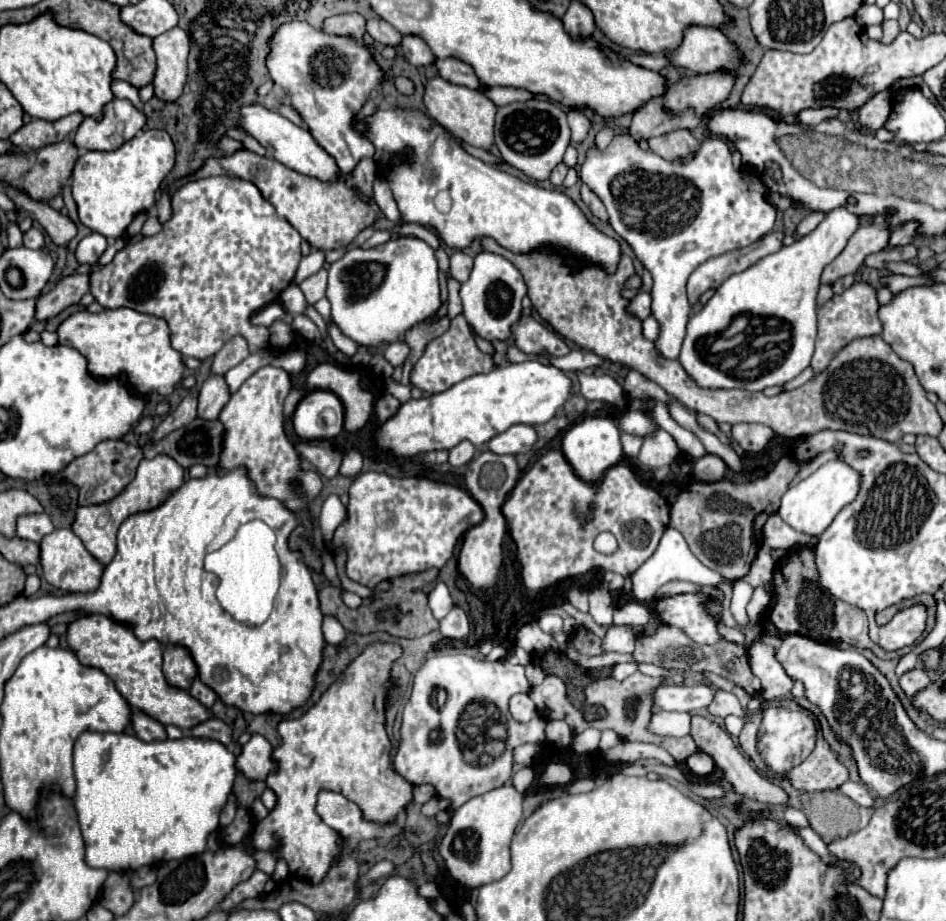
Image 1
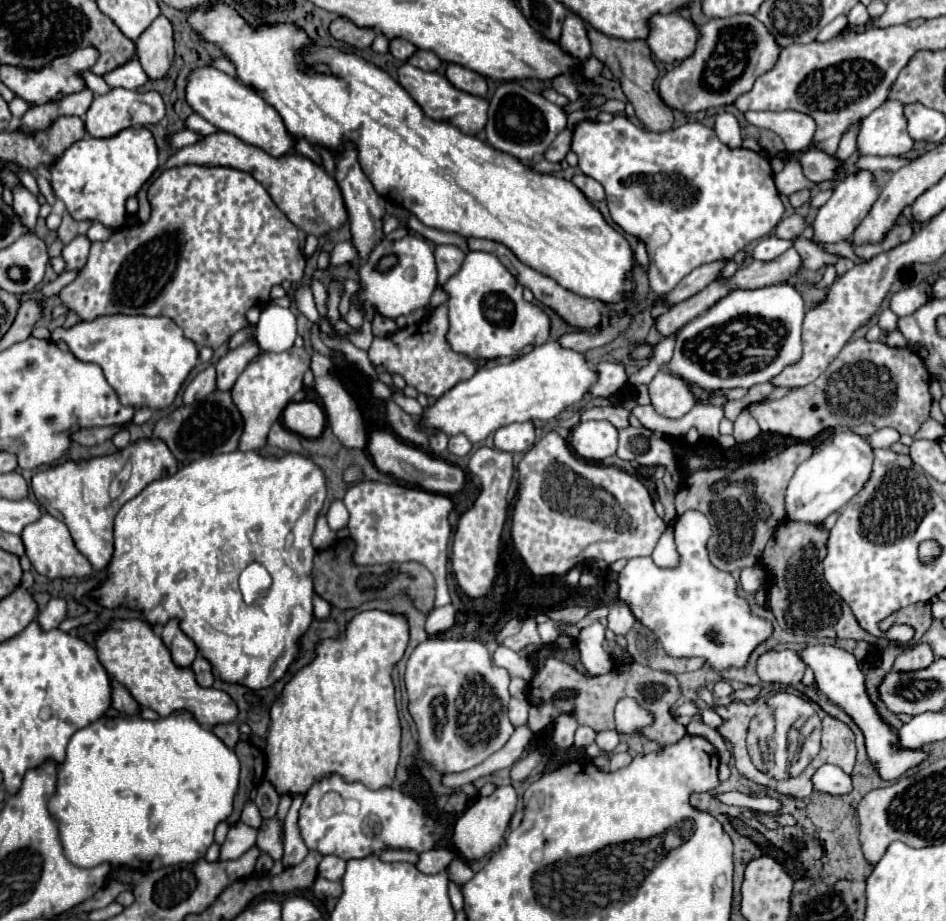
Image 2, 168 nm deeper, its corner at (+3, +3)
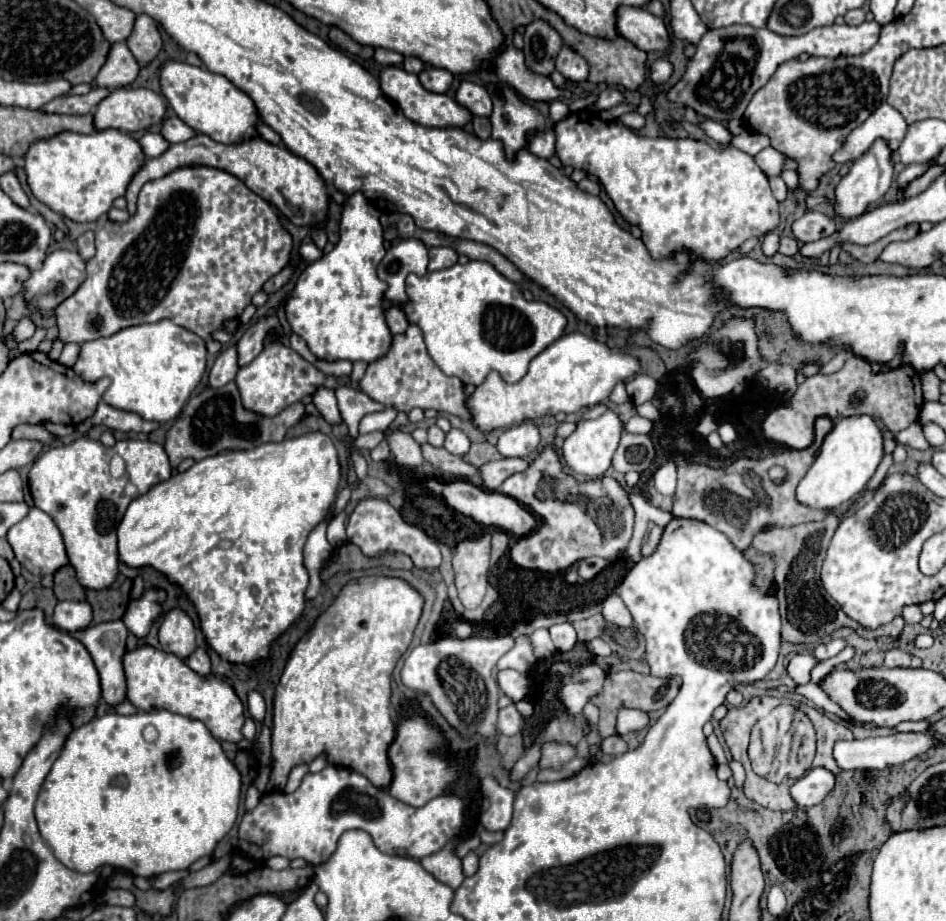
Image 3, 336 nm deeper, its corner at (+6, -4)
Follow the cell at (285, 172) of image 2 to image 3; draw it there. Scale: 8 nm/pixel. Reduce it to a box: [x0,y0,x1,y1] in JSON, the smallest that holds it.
[125,134,327,224]

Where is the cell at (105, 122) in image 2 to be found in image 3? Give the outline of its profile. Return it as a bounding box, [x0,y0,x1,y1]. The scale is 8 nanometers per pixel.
[95,88,167,132]

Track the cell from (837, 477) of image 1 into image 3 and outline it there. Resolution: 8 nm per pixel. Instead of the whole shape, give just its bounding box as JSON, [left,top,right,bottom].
[797,416,883,510]

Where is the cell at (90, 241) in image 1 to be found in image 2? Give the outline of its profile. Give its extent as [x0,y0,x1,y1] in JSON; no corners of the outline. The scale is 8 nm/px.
[62,235,92,269]

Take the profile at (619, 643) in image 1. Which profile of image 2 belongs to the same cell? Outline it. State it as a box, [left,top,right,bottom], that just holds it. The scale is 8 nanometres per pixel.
[608,607,636,635]

